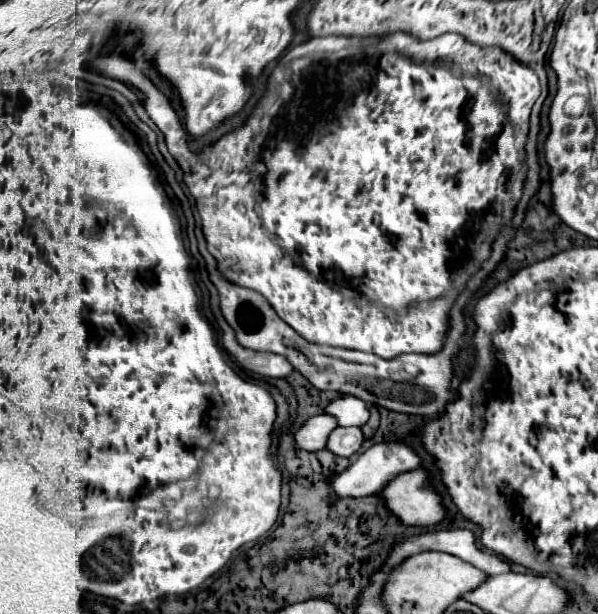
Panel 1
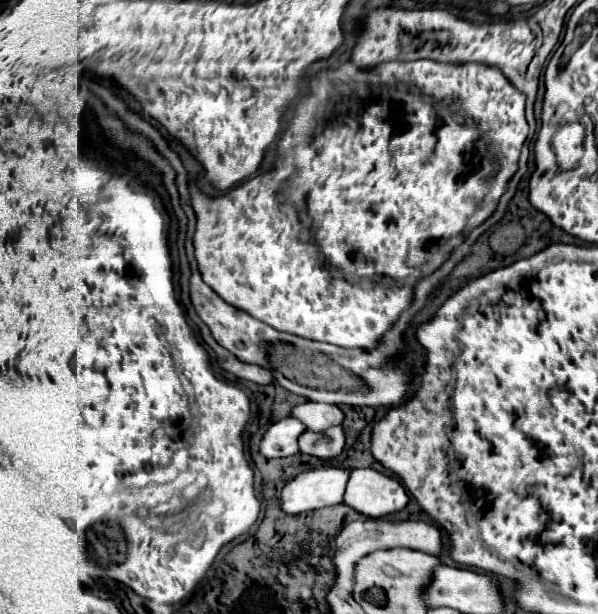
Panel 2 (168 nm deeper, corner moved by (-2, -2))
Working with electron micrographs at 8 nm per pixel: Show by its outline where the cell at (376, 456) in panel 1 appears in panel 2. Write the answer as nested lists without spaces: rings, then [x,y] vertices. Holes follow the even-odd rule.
[[[326,467],[300,473],[282,489],[282,509],[286,513],[304,513],[344,501],[352,469]]]

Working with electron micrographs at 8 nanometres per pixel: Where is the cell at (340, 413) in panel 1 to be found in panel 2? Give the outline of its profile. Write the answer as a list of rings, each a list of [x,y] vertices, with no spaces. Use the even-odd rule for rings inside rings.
[[[310,401],[292,409],[292,415],[304,421],[304,425],[308,425],[310,431],[324,431],[344,423],[344,411],[338,405],[330,405],[330,403]]]

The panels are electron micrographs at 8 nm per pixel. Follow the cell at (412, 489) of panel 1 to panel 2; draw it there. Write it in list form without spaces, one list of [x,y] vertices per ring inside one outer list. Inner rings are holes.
[[[354,469],[344,503],[372,519],[380,519],[406,509],[410,497],[398,479],[374,469]]]

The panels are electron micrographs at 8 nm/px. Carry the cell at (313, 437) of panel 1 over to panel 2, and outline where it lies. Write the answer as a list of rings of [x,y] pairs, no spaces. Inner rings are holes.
[[[296,417],[276,421],[264,433],[262,443],[260,443],[260,451],[266,457],[290,457],[290,455],[296,455],[296,453],[300,453],[298,439],[300,439],[300,435],[304,431],[306,431],[306,425]]]

